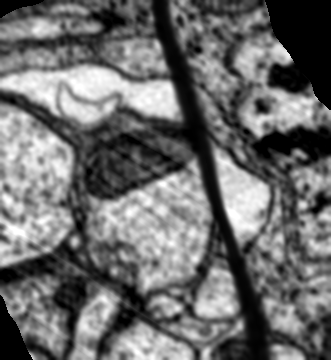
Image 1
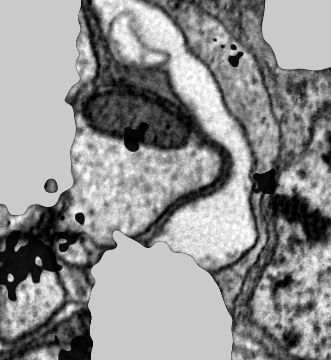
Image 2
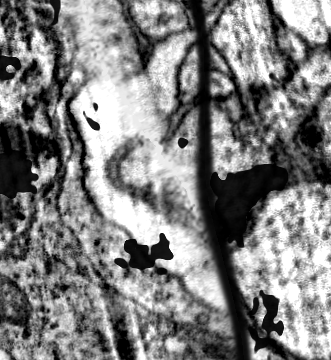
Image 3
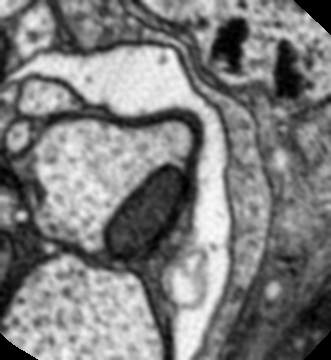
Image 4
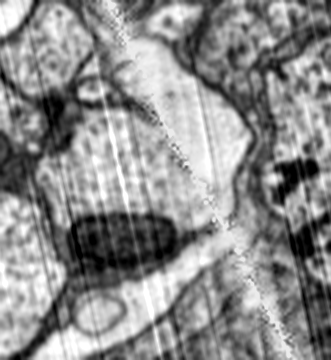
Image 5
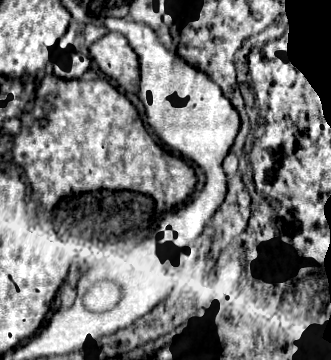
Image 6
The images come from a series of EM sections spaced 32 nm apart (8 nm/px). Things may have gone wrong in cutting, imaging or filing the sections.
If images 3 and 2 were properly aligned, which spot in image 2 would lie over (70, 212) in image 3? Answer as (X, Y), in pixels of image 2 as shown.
(272, 137)

